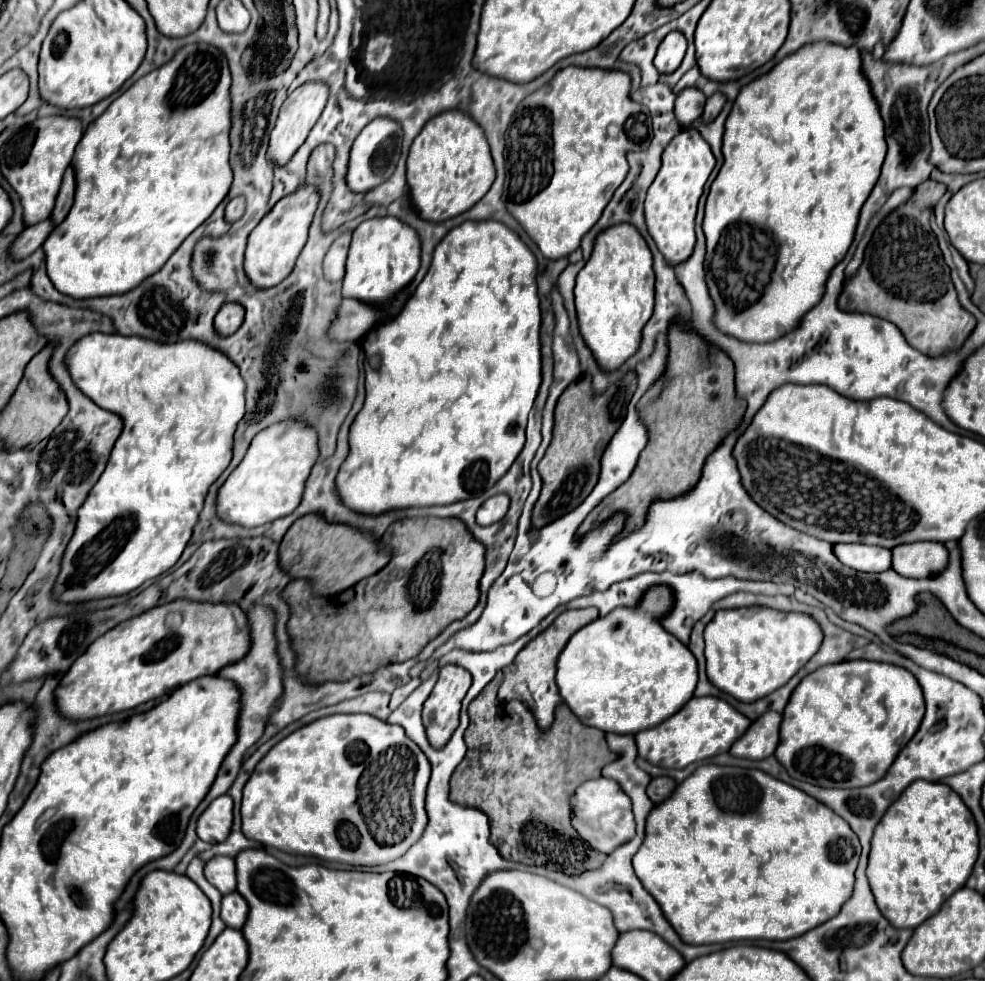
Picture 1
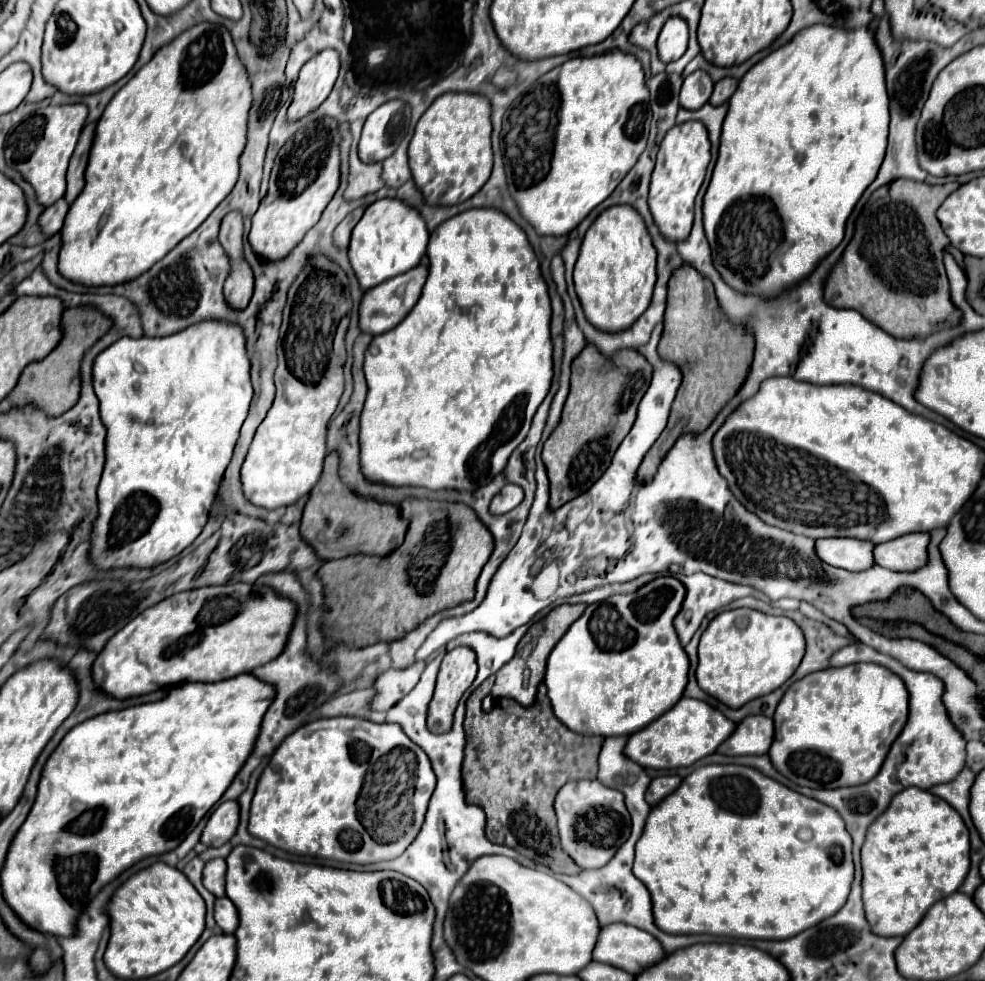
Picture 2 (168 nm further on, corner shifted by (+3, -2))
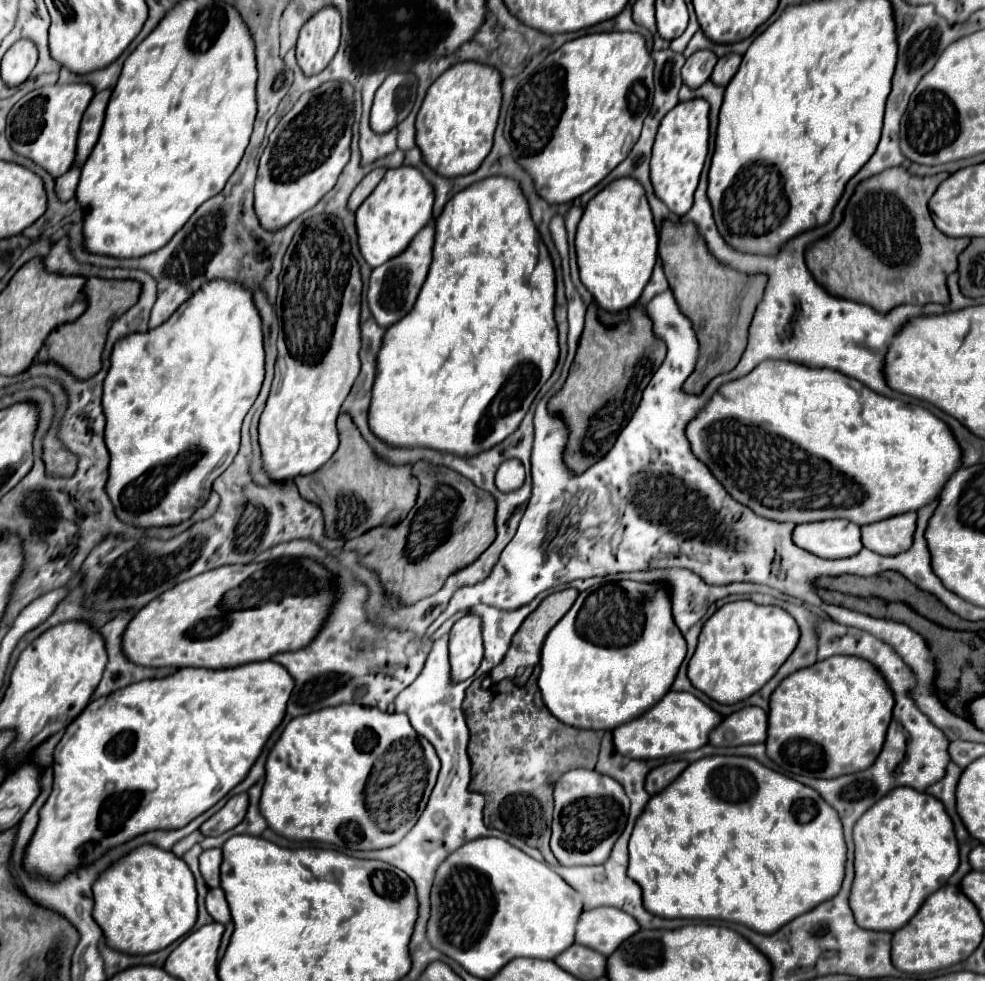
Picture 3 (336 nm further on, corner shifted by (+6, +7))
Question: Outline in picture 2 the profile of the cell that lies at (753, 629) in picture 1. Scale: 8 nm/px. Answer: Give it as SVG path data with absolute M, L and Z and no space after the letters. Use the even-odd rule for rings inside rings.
M745 607L723 611L709 623L701 637L697 683L727 707L739 709L747 701L781 687L799 667L803 653L805 637L793 619L765 615Z

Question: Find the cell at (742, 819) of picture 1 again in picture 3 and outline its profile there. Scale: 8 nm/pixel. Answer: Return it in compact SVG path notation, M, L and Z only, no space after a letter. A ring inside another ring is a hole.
M706 756L696 762L692 762L668 788L662 792L654 794L642 814L636 820L632 838L630 838L630 864L628 864L628 876L636 880L642 888L642 898L644 898L644 908L660 918L702 918L702 920L726 920L726 922L738 922L744 924L760 934L772 934L796 916L802 916L804 912L810 912L814 906L822 904L824 900L830 900L840 892L842 880L844 880L844 870L846 870L846 842L844 842L844 832L842 832L842 822L838 818L838 812L826 804L816 790L784 776L778 774L754 758L746 756ZM800 800L808 800L812 804L810 808L810 822L800 822L794 806Z

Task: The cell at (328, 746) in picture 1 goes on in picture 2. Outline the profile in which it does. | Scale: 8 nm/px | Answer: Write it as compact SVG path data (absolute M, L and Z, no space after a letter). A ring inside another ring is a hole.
M331 717L331 719L317 719L311 721L303 727L299 727L295 733L283 739L283 743L277 747L273 753L269 765L265 767L257 791L251 803L251 817L249 817L249 833L267 841L273 847L279 847L289 853L297 855L315 855L315 857L325 857L325 859L335 859L335 861L345 861L345 863L357 863L357 865L367 865L367 863L377 863L377 861L387 861L399 857L407 845L415 839L417 827L409 833L405 833L401 839L395 843L377 843L371 837L367 837L367 831L357 819L356 800L361 791L367 765L371 759L371 765L389 753L391 749L399 745L409 745L409 737L403 733L401 725L395 723L373 723L369 719L361 717Z

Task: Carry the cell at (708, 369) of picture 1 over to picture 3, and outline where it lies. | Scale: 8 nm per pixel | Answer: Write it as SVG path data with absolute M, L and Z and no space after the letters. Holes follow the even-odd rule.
M670 222L662 224L660 258L670 290L676 298L676 304L680 312L692 322L698 338L700 348L698 348L696 368L682 386L686 394L698 396L712 378L730 372L738 364L746 348L748 326L764 294L766 276L764 274L746 276L718 264L708 254L704 240L700 240L700 234L692 224L670 224Z

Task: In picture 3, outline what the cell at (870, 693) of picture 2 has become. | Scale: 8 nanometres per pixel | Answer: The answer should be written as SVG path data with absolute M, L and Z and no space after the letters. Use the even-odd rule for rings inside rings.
M832 656L784 678L770 696L768 756L786 772L838 778L870 768L878 758L892 720L894 694L872 662Z

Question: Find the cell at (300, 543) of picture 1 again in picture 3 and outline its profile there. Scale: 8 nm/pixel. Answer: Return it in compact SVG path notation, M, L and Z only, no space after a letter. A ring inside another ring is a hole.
M338 416L336 426L340 446L332 454L332 460L328 460L320 472L294 480L300 496L322 510L324 534L332 540L350 540L376 526L400 524L418 498L418 480L412 476L412 468L390 466L388 462L378 460L360 432L356 432L356 426L352 420L348 420L348 416Z

